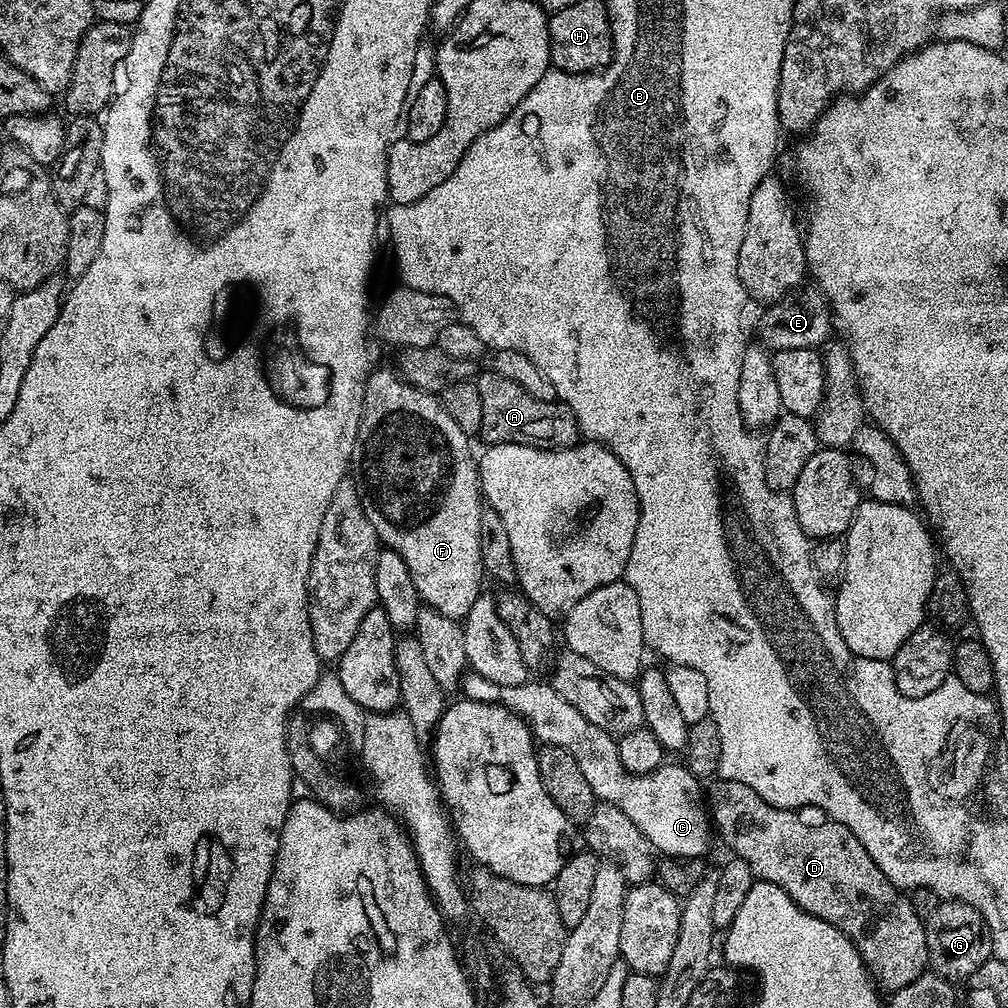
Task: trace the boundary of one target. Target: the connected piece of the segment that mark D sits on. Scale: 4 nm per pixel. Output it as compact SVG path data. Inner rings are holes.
M716 778L711 783L713 784L707 785L706 788L706 807L711 823L715 831L716 828L720 831L729 853L746 862L757 881L786 890L786 894L790 894L792 901L802 910L830 922L844 932L846 938L858 950L871 979L885 993L902 990L919 976L925 975L929 967L925 921L916 916L909 897L901 889L895 888L886 878L886 874L882 874L882 870L878 870L874 858L866 854L862 842L858 842L858 838L850 834L850 830L827 818L807 820L799 811L770 806L770 802L758 798L754 790L743 786L730 786L724 779ZM768 842L776 842L776 848L767 846Z

